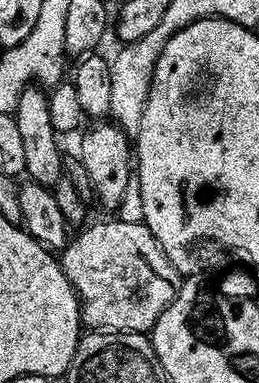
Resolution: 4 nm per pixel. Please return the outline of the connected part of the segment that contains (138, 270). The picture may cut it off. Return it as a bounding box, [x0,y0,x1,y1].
[58,220,182,334]

